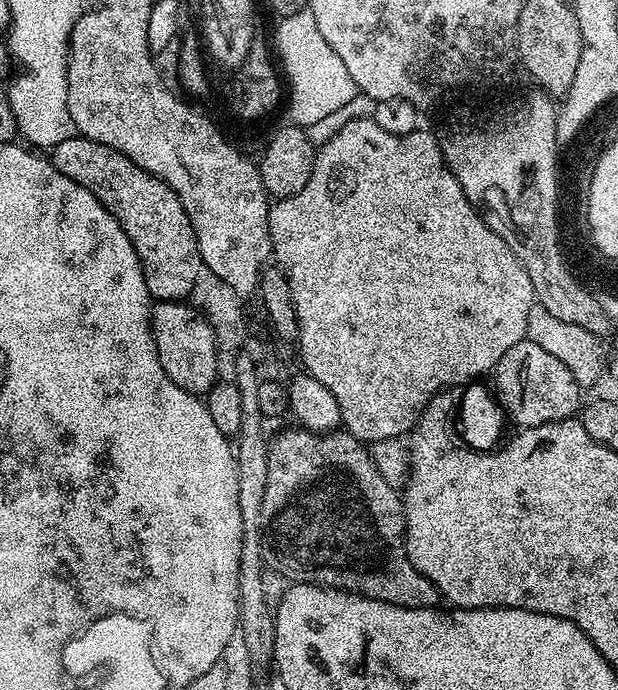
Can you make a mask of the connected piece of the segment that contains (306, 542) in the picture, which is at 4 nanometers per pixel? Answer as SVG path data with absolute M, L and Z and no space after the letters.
M292 426L289 432L284 432L276 441L270 444L268 454L268 477L266 478L265 494L262 497L261 514L268 516L268 548L272 548L272 560L284 568L283 579L288 582L301 584L323 584L326 588L340 588L344 592L357 592L359 596L369 596L382 602L390 602L407 608L434 608L441 603L440 592L420 575L418 569L410 562L410 558L404 549L404 506L402 496L395 488L386 484L385 479L378 472L378 466L372 460L369 449L361 441L343 430L334 432L309 432L306 428Z

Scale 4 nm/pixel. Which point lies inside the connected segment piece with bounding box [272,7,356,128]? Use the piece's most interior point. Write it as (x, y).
(318, 83)

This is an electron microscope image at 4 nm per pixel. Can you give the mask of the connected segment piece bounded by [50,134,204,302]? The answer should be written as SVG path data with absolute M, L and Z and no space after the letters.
M79 134L66 138L66 142L58 142L58 146L54 146L50 150L50 159L52 165L58 170L58 174L66 174L66 178L86 186L86 190L90 190L90 194L94 194L94 198L98 198L98 202L102 202L102 206L106 210L110 210L110 214L114 214L114 218L122 226L122 230L126 230L140 259L142 274L146 278L146 290L152 295L153 301L183 301L185 298L191 297L194 282L198 282L198 274L204 267L204 260L200 257L194 226L190 226L190 218L186 214L182 202L178 202L178 194L174 194L174 190L170 190L170 186L166 186L166 182L162 182L154 174L142 170L142 166L130 162L130 158L126 158L126 154Z

